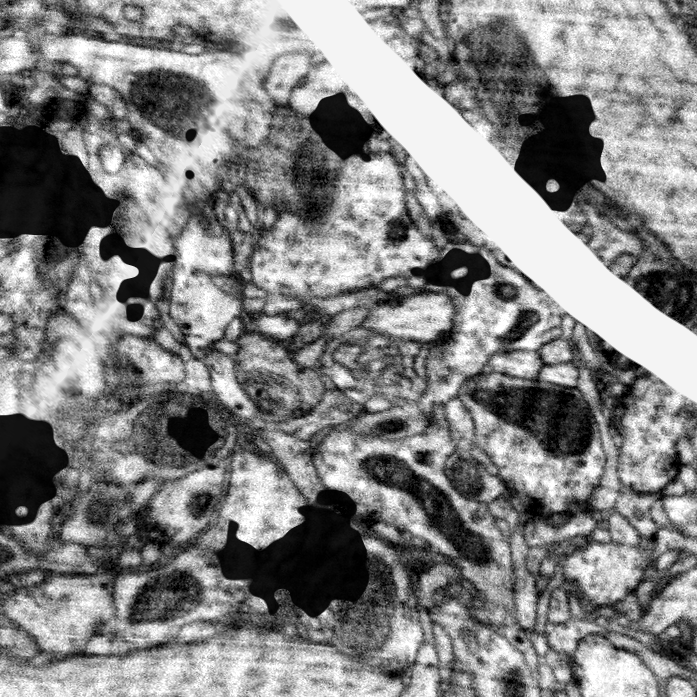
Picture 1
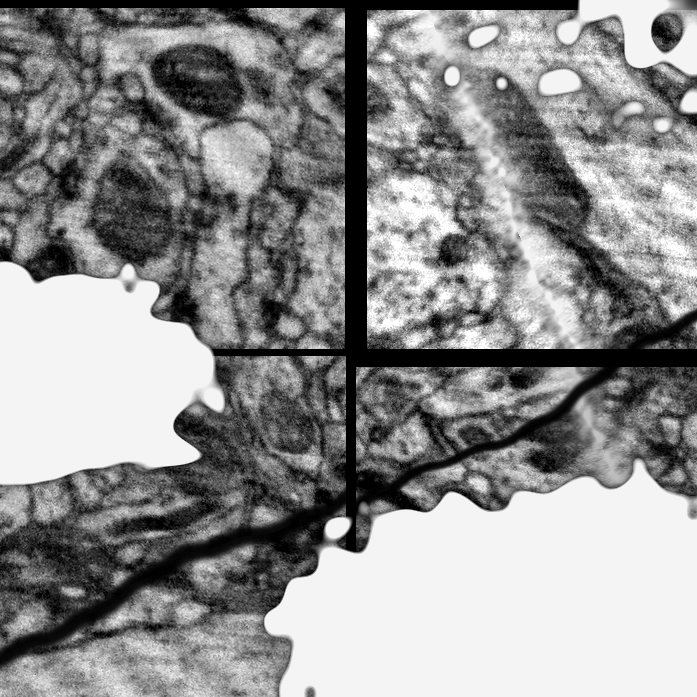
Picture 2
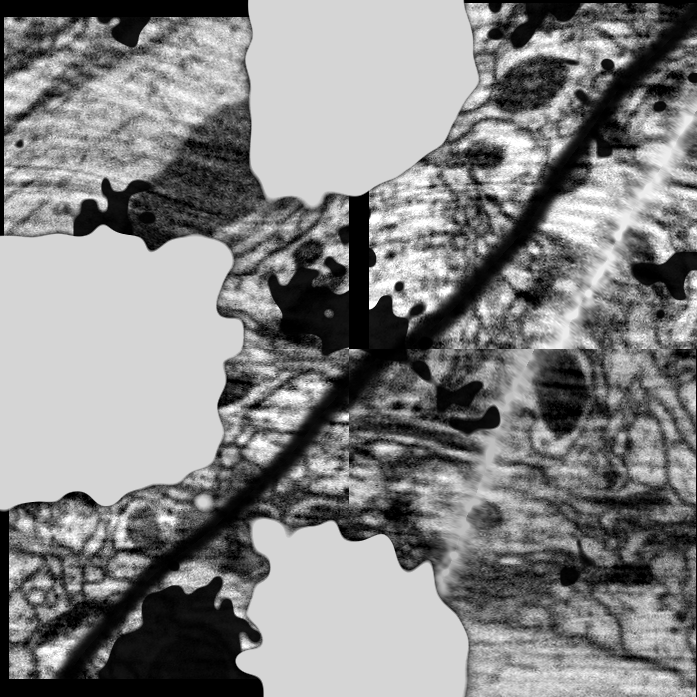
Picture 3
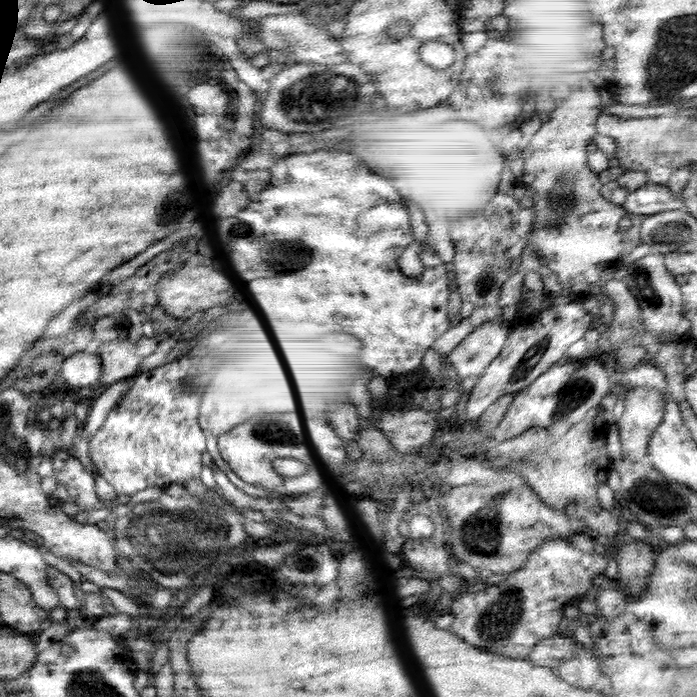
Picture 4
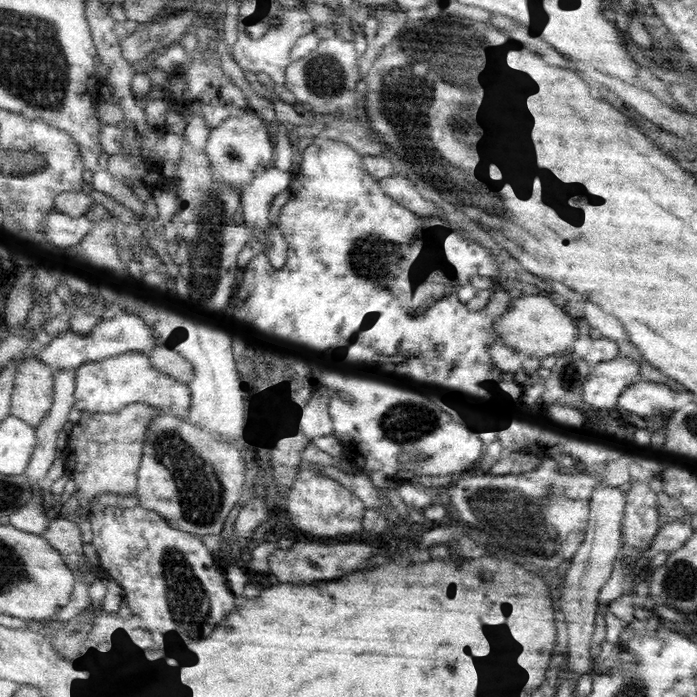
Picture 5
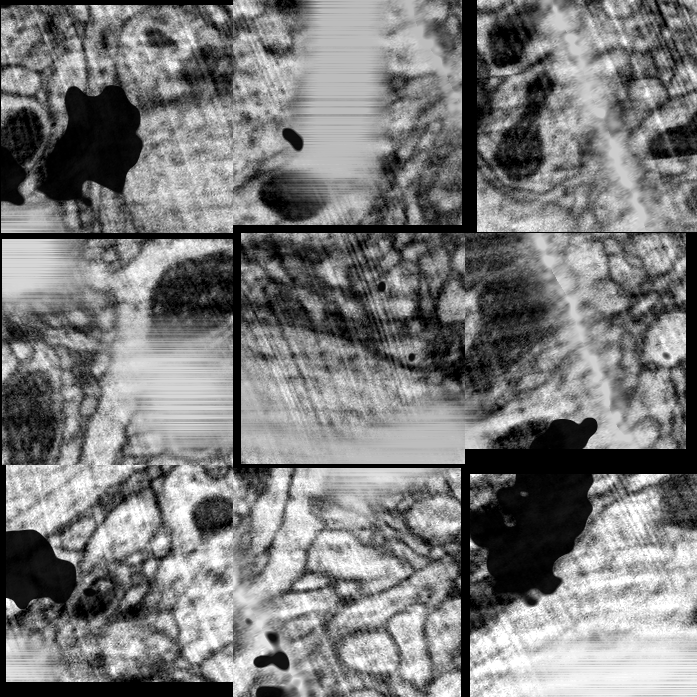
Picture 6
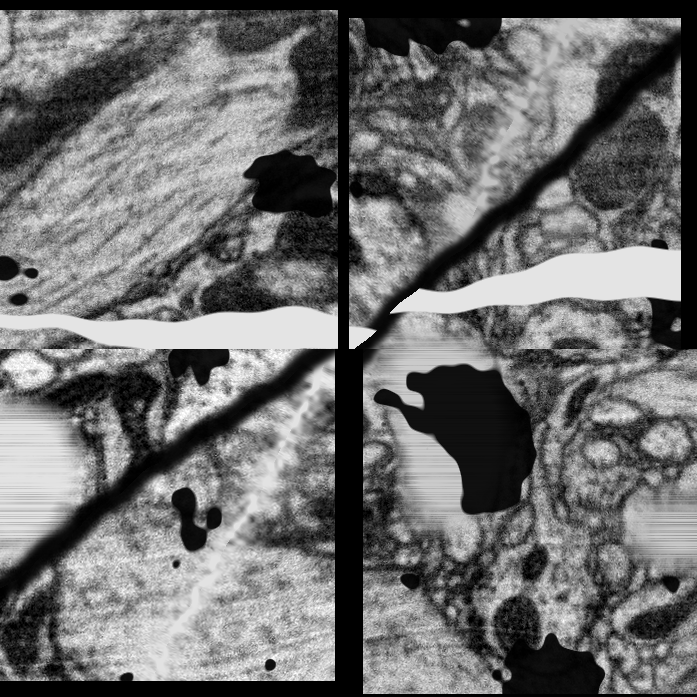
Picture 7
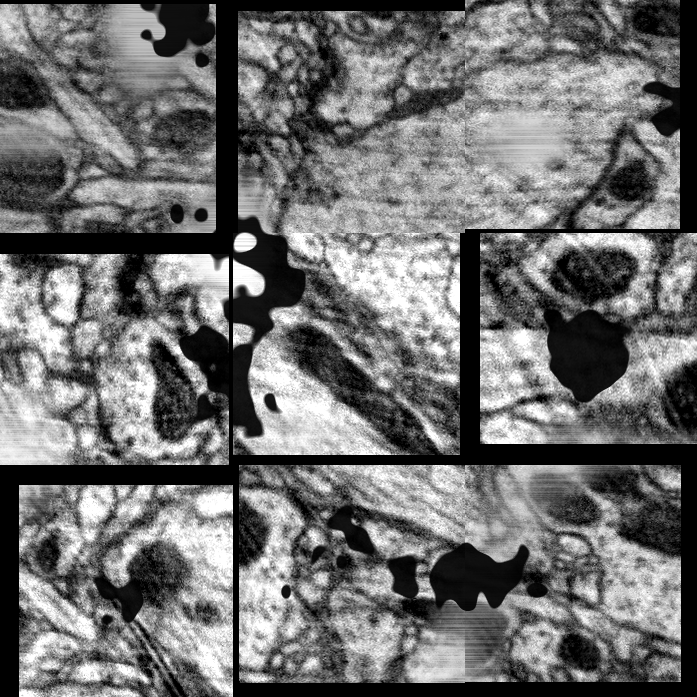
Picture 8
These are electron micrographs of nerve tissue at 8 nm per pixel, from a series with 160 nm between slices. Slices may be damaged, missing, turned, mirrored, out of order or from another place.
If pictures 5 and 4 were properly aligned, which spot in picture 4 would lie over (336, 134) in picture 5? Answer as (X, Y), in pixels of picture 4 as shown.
(319, 146)

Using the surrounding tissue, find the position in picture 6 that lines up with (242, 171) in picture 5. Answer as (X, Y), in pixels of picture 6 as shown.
(675, 371)

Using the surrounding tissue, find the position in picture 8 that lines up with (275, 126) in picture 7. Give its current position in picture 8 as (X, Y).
(227, 651)

